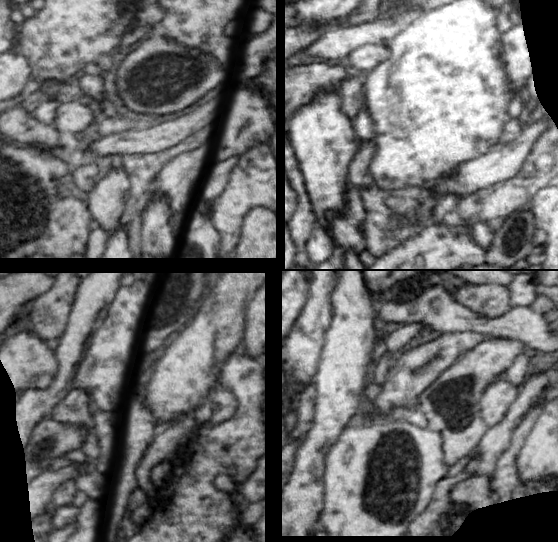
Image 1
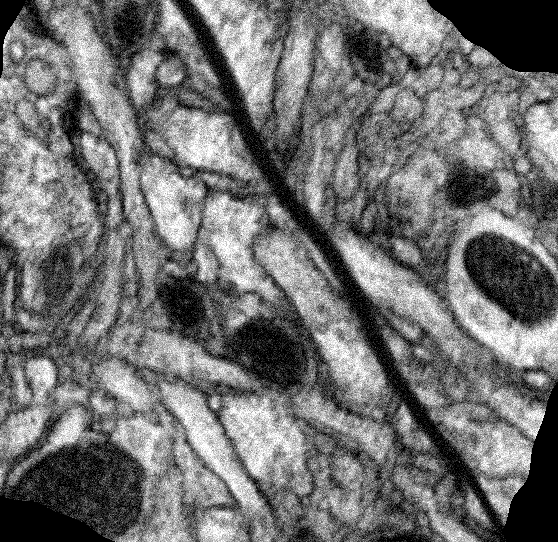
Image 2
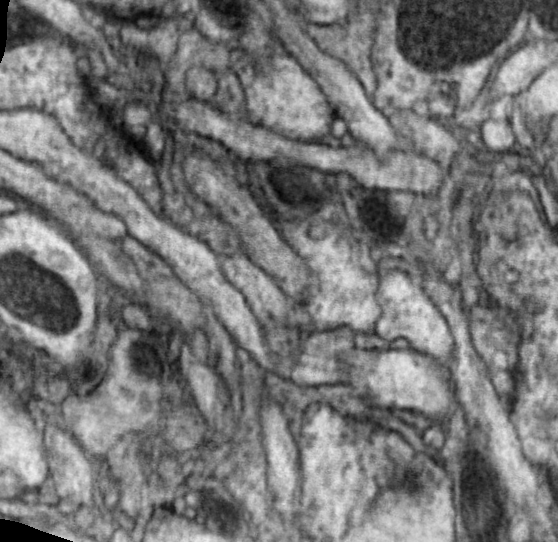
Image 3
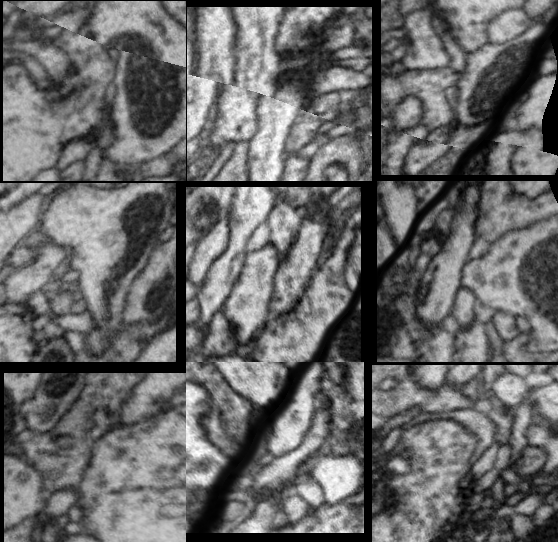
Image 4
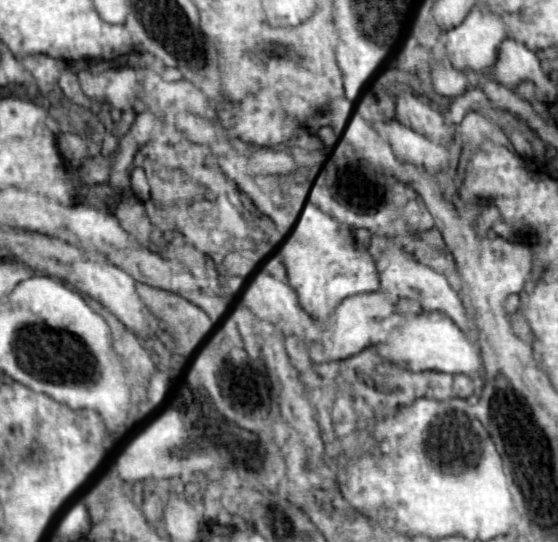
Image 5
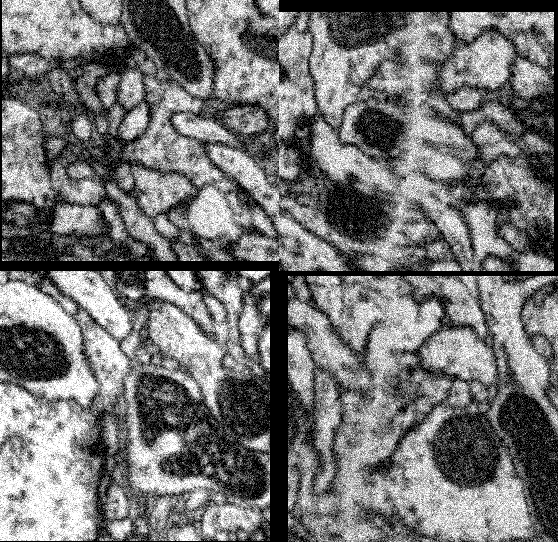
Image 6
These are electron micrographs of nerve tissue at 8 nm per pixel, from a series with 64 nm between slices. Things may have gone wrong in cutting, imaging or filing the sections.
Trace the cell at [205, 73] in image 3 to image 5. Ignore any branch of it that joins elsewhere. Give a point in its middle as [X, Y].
[194, 129]

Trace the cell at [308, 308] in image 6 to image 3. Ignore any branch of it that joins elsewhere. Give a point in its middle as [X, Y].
[269, 304]

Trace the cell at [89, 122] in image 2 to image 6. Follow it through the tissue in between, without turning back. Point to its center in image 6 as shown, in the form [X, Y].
[541, 345]

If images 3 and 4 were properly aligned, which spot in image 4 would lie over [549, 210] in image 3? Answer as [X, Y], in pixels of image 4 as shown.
[481, 462]

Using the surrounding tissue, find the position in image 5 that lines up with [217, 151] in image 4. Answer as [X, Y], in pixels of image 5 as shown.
[135, 313]

